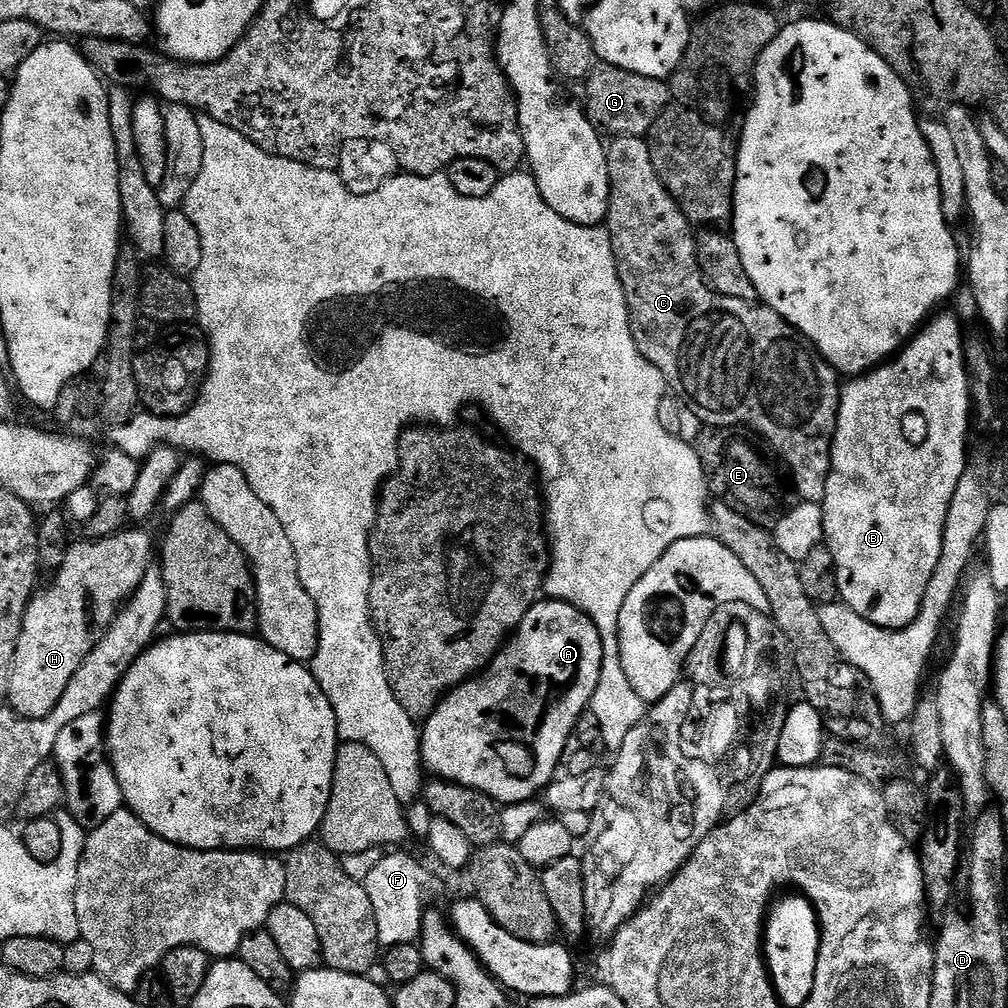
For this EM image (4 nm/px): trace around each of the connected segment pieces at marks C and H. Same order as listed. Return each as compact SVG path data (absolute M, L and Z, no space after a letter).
M618 136L615 137L607 145L606 151L608 154L608 218L606 221L606 231L608 237L610 238L610 242L612 243L612 249L614 250L614 258L616 259L616 269L618 270L618 278L622 282L622 290L624 291L624 297L626 298L626 302L628 303L628 321L632 323L632 337L634 338L634 342L636 343L636 348L640 351L640 353L648 359L648 361L653 364L654 367L658 371L660 371L665 378L667 387L669 389L672 388L675 395L678 397L681 405L685 408L689 408L689 410L694 413L700 419L701 425L711 426L713 429L717 428L730 428L733 430L739 429L741 426L739 424L745 424L748 428L753 428L754 431L757 432L755 435L757 437L765 436L766 439L772 443L772 448L776 452L781 452L782 455L788 459L788 464L790 467L796 471L796 476L798 479L804 483L804 488L808 492L816 492L816 494L823 493L824 491L824 479L829 474L830 471L830 453L832 451L832 434L836 431L836 411L840 409L840 388L838 384L835 384L834 381L831 380L830 377L824 376L820 377L820 372L816 369L817 361L807 356L806 353L803 352L802 349L799 348L798 345L795 344L794 341L791 340L791 336L794 336L793 329L789 328L787 324L784 323L783 320L780 319L779 316L776 315L775 312L771 312L769 308L761 306L759 303L748 303L744 300L739 300L738 298L730 298L724 297L722 294L716 292L716 289L710 286L708 280L705 279L704 273L701 271L700 261L697 259L696 255L696 236L694 235L693 229L690 227L690 221L687 220L684 216L684 212L680 207L676 204L676 199L674 199L671 194L668 192L668 189L665 188L664 183L660 180L660 175L654 170L654 162L652 161L652 150L647 139L638 137L638 136Z
M136 526L136 529L125 530L123 532L115 532L112 536L107 536L101 540L91 538L85 539L85 544L73 543L68 549L65 561L62 562L59 569L55 571L52 585L43 592L37 591L32 597L32 601L28 604L28 609L24 615L24 625L22 626L22 634L18 638L18 650L14 658L14 666L12 667L12 685L8 691L10 708L15 715L26 720L43 720L44 717L50 715L59 705L60 700L66 694L66 688L70 686L70 682L78 674L78 670L84 665L84 659L92 653L93 647L99 642L108 628L111 627L112 621L120 615L126 601L131 597L133 592L138 590L140 583L146 578L146 574L153 567L152 564L152 536L148 532L143 532L143 527Z

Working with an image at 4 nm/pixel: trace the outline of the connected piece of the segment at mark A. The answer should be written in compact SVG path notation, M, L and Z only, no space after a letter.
M541 599L524 615L507 643L492 657L492 663L453 688L423 721L423 767L433 777L478 790L500 806L531 801L532 795L541 793L557 775L556 767L561 767L566 756L564 747L573 739L582 713L589 711L603 665L602 642L592 619L564 600Z

